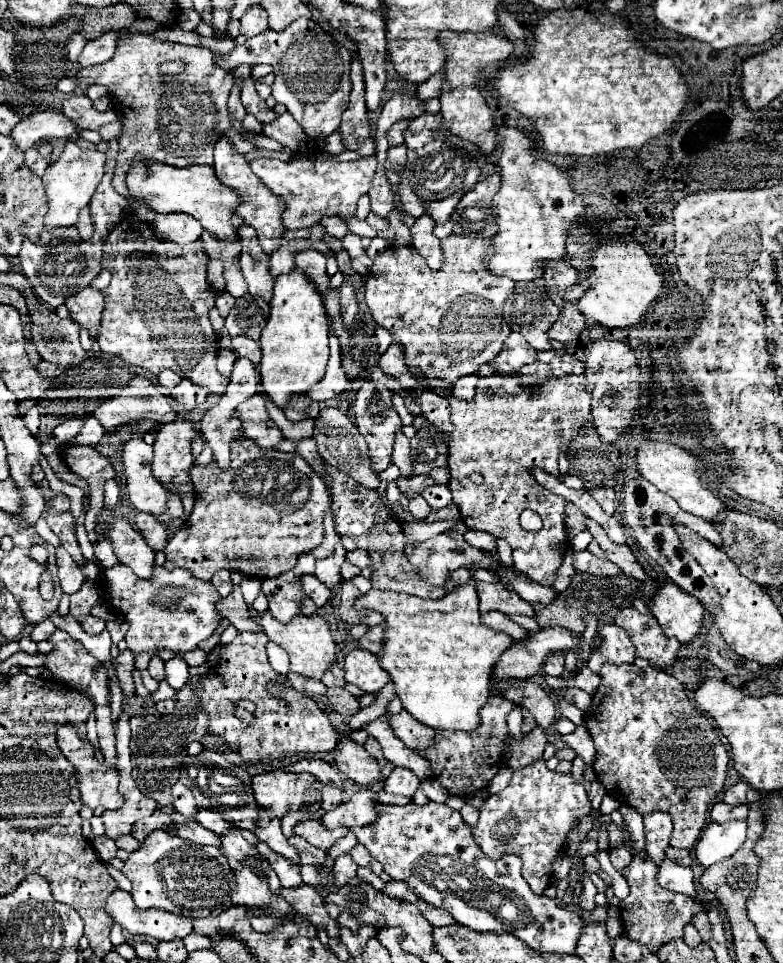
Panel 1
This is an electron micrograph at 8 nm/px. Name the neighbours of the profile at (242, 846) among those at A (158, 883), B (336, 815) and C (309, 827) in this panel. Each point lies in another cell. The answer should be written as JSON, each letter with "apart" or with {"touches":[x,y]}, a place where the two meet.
{"A":{"touches":[226,858]},"B":"apart","C":"apart"}

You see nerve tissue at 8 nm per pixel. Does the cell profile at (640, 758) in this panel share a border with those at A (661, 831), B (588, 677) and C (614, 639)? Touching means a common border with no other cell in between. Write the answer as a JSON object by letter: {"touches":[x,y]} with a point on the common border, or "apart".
{"A":{"touches":[670,818]},"B":{"touches":[598,685]},"C":{"touches":[613,664]}}

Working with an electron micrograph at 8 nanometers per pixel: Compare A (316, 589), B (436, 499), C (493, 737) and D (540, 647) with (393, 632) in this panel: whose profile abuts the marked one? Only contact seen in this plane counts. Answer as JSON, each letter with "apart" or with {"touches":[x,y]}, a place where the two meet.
{"A":"apart","B":"apart","C":{"touches":[478,716]},"D":{"touches":[496,663]}}

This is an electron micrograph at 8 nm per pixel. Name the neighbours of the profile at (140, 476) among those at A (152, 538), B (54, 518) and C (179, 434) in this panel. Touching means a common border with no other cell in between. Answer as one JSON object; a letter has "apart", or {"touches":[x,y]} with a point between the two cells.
{"A":{"touches":[148,513]},"B":"apart","C":{"touches":[151,472]}}

